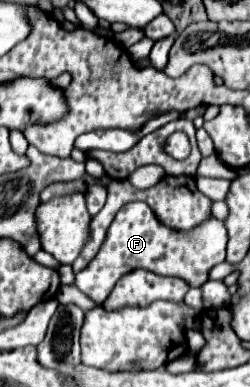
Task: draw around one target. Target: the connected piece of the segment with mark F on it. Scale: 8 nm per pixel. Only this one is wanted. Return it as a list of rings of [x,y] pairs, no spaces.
[[[130,202],[120,208],[106,234],[106,240],[96,258],[76,274],[76,286],[94,302],[102,304],[112,292],[120,276],[144,268],[160,276],[182,278],[190,288],[198,288],[208,282],[212,266],[226,258],[226,228],[220,220],[204,220],[188,232],[178,232],[164,226],[146,202]]]

